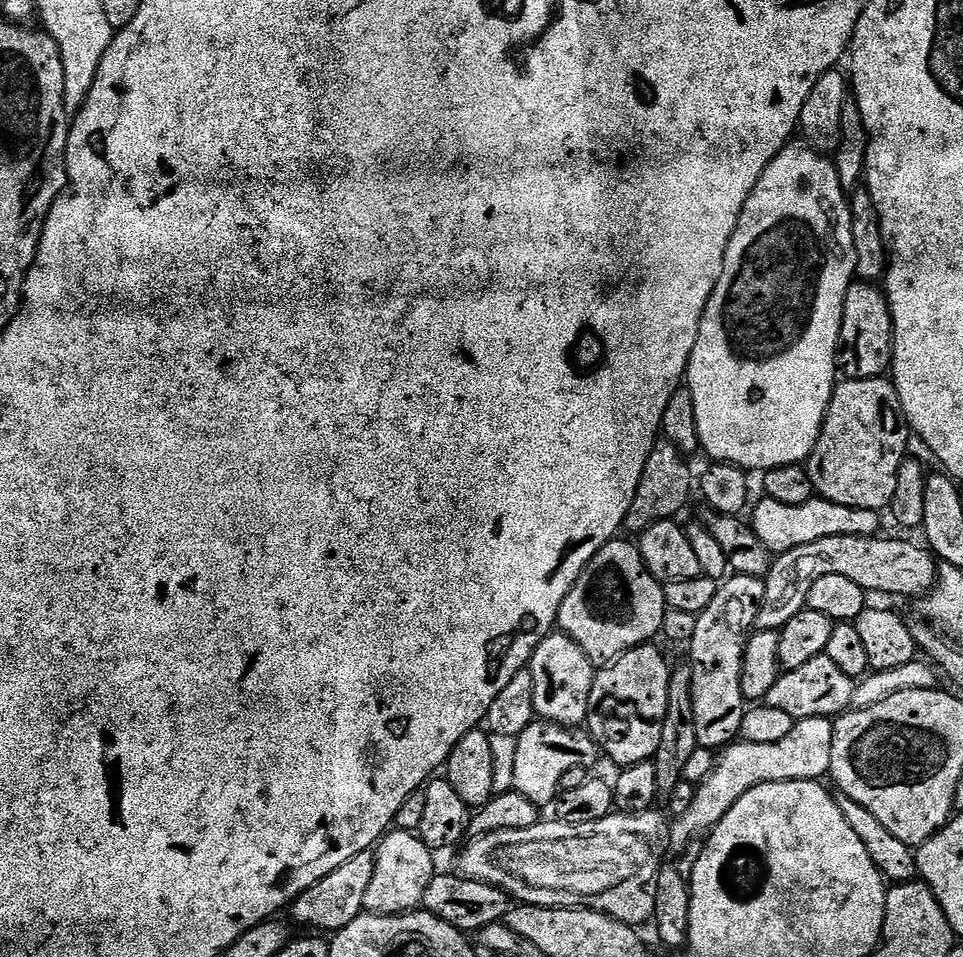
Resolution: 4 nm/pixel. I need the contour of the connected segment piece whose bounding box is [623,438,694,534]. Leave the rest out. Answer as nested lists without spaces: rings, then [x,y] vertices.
[[[663,438],[657,439],[652,448],[650,458],[646,458],[646,470],[642,470],[642,482],[638,482],[638,490],[634,494],[634,502],[630,502],[630,510],[624,519],[623,531],[639,534],[650,530],[654,522],[676,520],[679,512],[688,504],[692,492],[694,496],[694,472],[687,464],[685,453],[674,446],[674,442]]]

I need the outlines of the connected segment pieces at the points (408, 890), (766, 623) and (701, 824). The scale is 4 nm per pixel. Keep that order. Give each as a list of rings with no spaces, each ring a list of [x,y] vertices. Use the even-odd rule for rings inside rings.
[[[392,830],[375,845],[374,855],[374,878],[370,878],[370,887],[366,890],[365,909],[377,916],[398,916],[419,909],[424,902],[426,886],[430,886],[432,877],[438,872],[432,861],[432,849],[422,843],[419,835]]]
[[[884,534],[875,536],[835,536],[818,538],[818,542],[806,542],[806,546],[794,546],[794,550],[779,553],[773,559],[772,568],[764,580],[764,601],[758,610],[756,628],[780,632],[798,613],[808,606],[810,590],[818,578],[827,578],[829,574],[842,574],[842,578],[851,578],[855,584],[862,586],[865,593],[885,592],[888,596],[927,596],[936,582],[938,561],[923,543],[911,544],[908,540],[887,540]]]
[[[826,716],[795,721],[790,734],[786,734],[782,742],[729,744],[719,753],[712,773],[697,787],[694,802],[690,802],[690,810],[686,810],[686,814],[675,821],[672,832],[677,842],[684,844],[695,832],[704,834],[715,828],[717,822],[736,805],[738,798],[742,798],[742,794],[754,786],[783,780],[823,781],[832,770],[833,746],[834,724]]]

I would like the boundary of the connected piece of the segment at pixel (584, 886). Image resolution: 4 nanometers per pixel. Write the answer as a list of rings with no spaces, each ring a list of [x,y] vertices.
[[[616,812],[598,822],[585,822],[582,826],[549,818],[529,828],[494,830],[485,836],[469,839],[459,849],[458,872],[467,879],[501,888],[509,898],[521,904],[543,908],[588,908],[591,912],[601,912],[623,924],[641,926],[654,917],[658,874],[665,867],[664,855],[672,844],[672,832],[658,812]]]

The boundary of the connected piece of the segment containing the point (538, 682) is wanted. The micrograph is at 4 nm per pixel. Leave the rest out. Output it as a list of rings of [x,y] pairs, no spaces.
[[[559,630],[553,631],[534,650],[530,671],[534,678],[534,710],[539,719],[563,724],[565,728],[575,728],[587,721],[590,690],[598,668],[586,658],[586,650],[582,650],[574,638]]]

